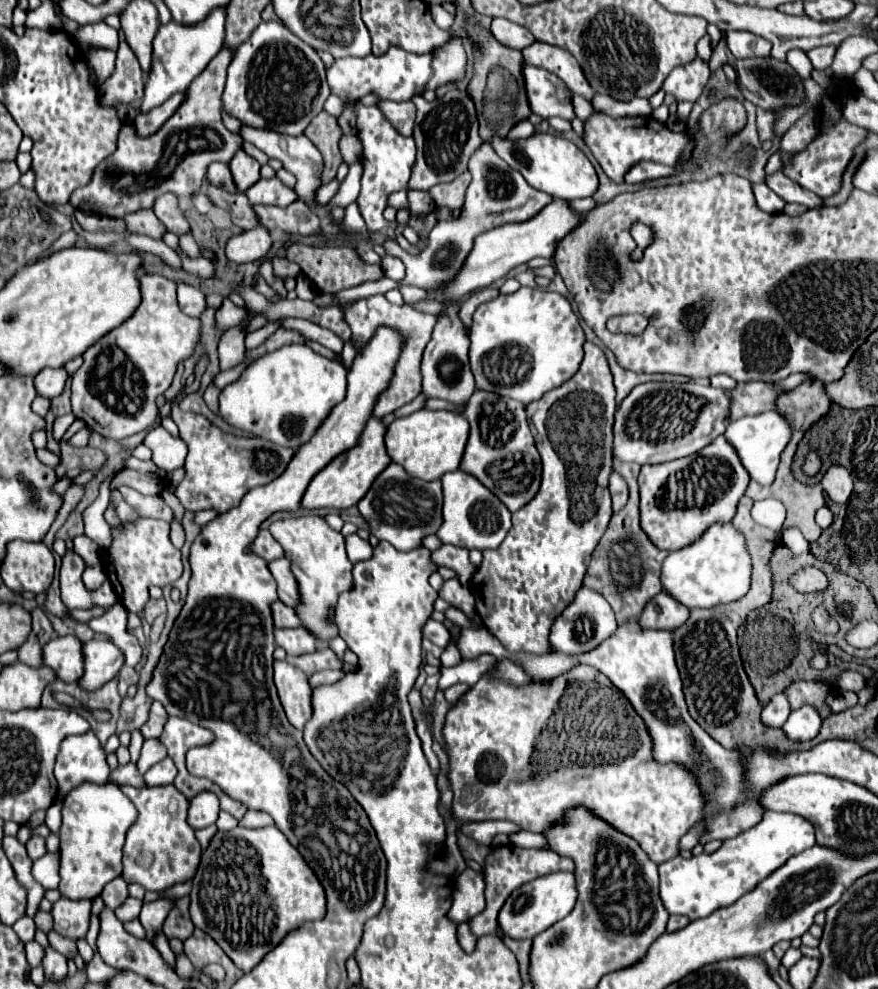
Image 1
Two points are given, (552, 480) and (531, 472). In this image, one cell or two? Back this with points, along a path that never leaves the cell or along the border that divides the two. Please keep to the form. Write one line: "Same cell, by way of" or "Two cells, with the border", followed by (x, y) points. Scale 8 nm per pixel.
Two cells, with the border (512, 514), (527, 505), (535, 497), (541, 484), (542, 461), (535, 447), (535, 442)

